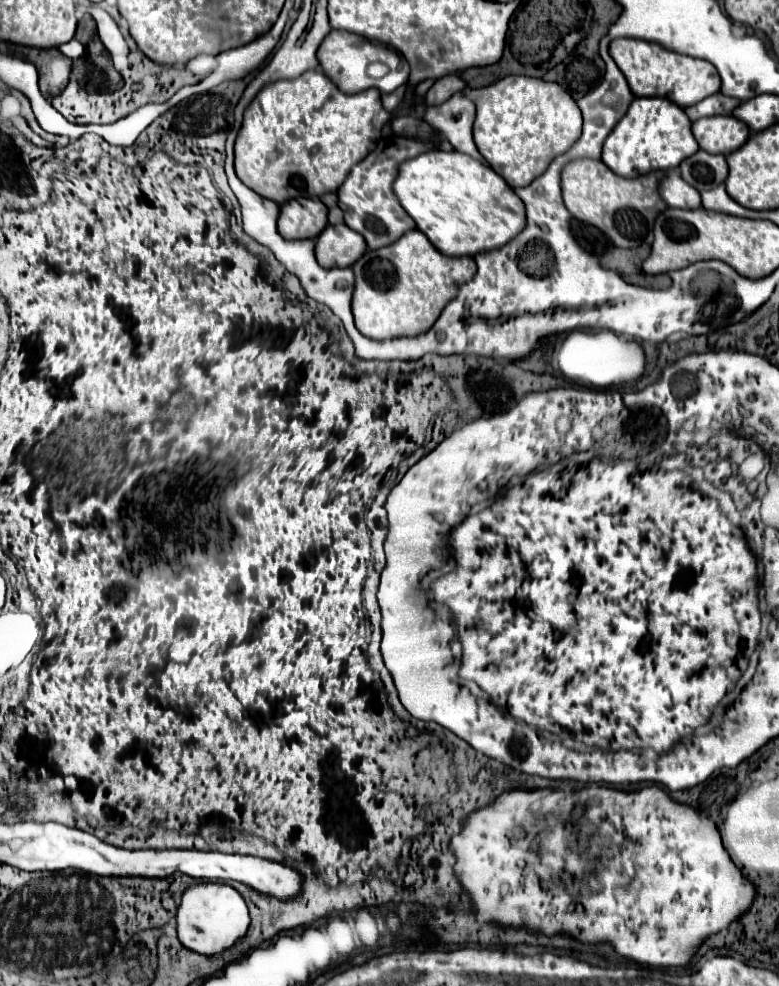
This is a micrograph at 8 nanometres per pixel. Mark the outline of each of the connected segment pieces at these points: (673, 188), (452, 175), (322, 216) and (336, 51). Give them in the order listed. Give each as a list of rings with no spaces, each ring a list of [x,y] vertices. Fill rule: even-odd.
[[[668,171],[666,181],[662,181],[660,189],[662,189],[662,199],[670,207],[678,207],[678,209],[698,209],[700,207],[700,193],[694,187],[686,185],[686,181],[678,177],[678,171]]]
[[[430,151],[402,163],[400,173],[394,179],[394,193],[400,205],[416,221],[416,227],[440,249],[440,253],[450,257],[474,257],[476,253],[498,249],[526,227],[526,209],[514,189],[488,165],[460,151]]]
[[[292,199],[280,205],[278,231],[284,239],[316,239],[328,225],[328,209],[318,199]]]
[[[332,29],[332,33],[328,33],[326,39],[320,43],[320,47],[316,51],[316,57],[318,57],[318,63],[320,63],[322,71],[324,71],[324,75],[330,81],[334,81],[334,85],[338,85],[338,89],[342,93],[348,93],[348,95],[366,91],[370,87],[376,87],[382,93],[392,93],[400,85],[404,85],[408,81],[408,75],[410,75],[410,67],[408,67],[406,59],[398,51],[394,51],[394,49],[390,49],[386,45],[380,45],[380,43],[372,43],[366,37],[360,37],[360,35],[348,33],[348,31]],[[374,61],[384,63],[388,67],[388,73],[384,77],[380,77],[380,79],[374,79],[374,77],[370,77],[366,73],[368,65],[374,63]]]

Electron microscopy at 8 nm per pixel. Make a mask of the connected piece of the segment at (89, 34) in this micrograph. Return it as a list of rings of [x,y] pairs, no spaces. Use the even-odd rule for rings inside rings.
[[[84,15],[78,21],[76,29],[76,39],[82,41],[86,47],[86,53],[74,61],[72,73],[78,79],[78,83],[88,91],[88,93],[114,93],[122,87],[122,77],[114,69],[110,61],[110,53],[102,45],[98,33],[96,33],[96,23],[90,15]]]

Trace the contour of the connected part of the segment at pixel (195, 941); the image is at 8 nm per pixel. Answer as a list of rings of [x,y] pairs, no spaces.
[[[198,881],[190,885],[182,895],[180,907],[176,909],[176,931],[180,943],[202,955],[214,955],[232,947],[242,935],[246,935],[248,925],[250,915],[244,899],[234,887],[220,881]]]

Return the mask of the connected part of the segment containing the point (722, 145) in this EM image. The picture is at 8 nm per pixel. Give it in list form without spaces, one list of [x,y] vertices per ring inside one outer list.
[[[730,115],[704,117],[692,125],[692,131],[700,149],[722,155],[740,149],[750,135],[748,125],[744,125],[744,121],[738,121],[736,117]]]

